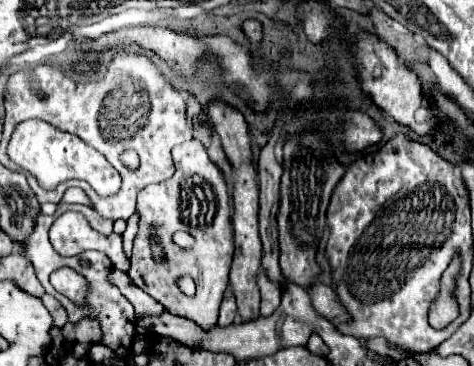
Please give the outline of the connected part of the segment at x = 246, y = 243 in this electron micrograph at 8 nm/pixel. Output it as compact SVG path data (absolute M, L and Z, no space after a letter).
M212 102L208 116L214 124L222 140L222 148L232 164L234 176L234 262L230 270L230 284L234 288L240 320L250 322L260 316L260 290L256 284L256 276L260 272L260 258L262 258L262 242L258 236L258 166L254 164L254 154L250 148L250 134L244 122L244 116L226 106L224 102Z

